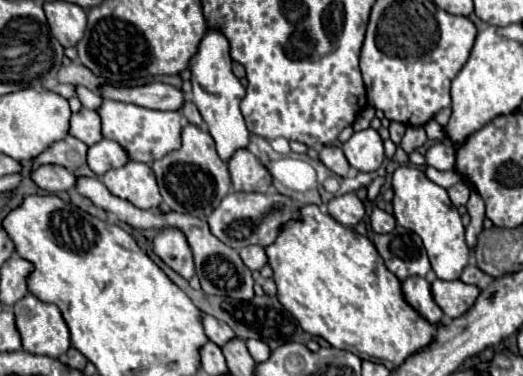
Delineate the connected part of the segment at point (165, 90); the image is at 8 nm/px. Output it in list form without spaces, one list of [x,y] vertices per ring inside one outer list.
[[[151,82],[151,84],[135,86],[135,88],[105,86],[101,88],[101,96],[117,100],[117,102],[131,102],[151,110],[181,110],[185,104],[183,90],[163,82]]]

